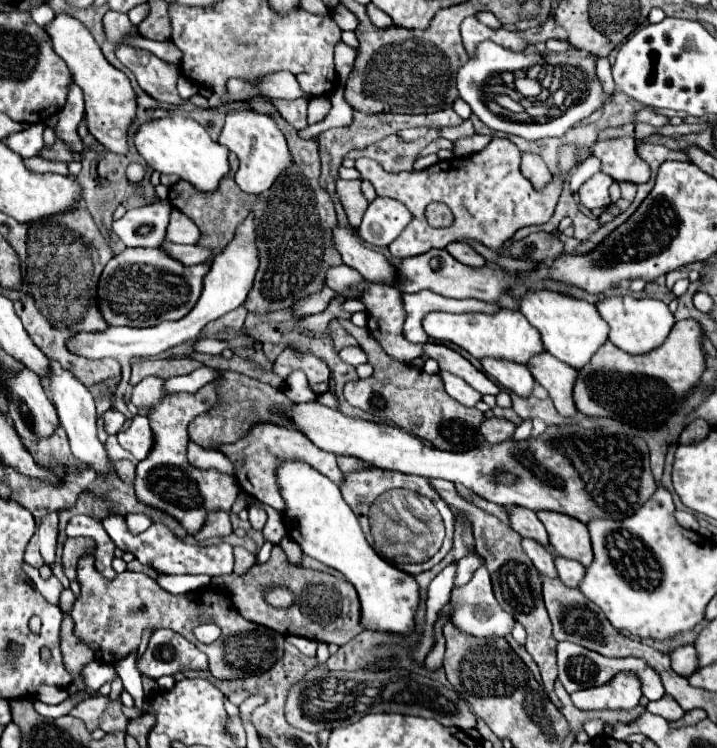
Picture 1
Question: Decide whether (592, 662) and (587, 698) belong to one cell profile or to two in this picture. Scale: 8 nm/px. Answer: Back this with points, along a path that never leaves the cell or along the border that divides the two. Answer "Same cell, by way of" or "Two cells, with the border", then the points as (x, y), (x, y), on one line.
Two cells, with the border (571, 694), (582, 689), (607, 685), (610, 681), (613, 681), (614, 677), (627, 673), (628, 675), (638, 677), (643, 696)

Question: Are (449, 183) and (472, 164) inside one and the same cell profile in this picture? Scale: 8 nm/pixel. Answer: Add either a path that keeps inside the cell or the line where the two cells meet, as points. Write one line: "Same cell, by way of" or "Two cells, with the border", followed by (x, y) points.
Same cell, by way of (467, 178)

